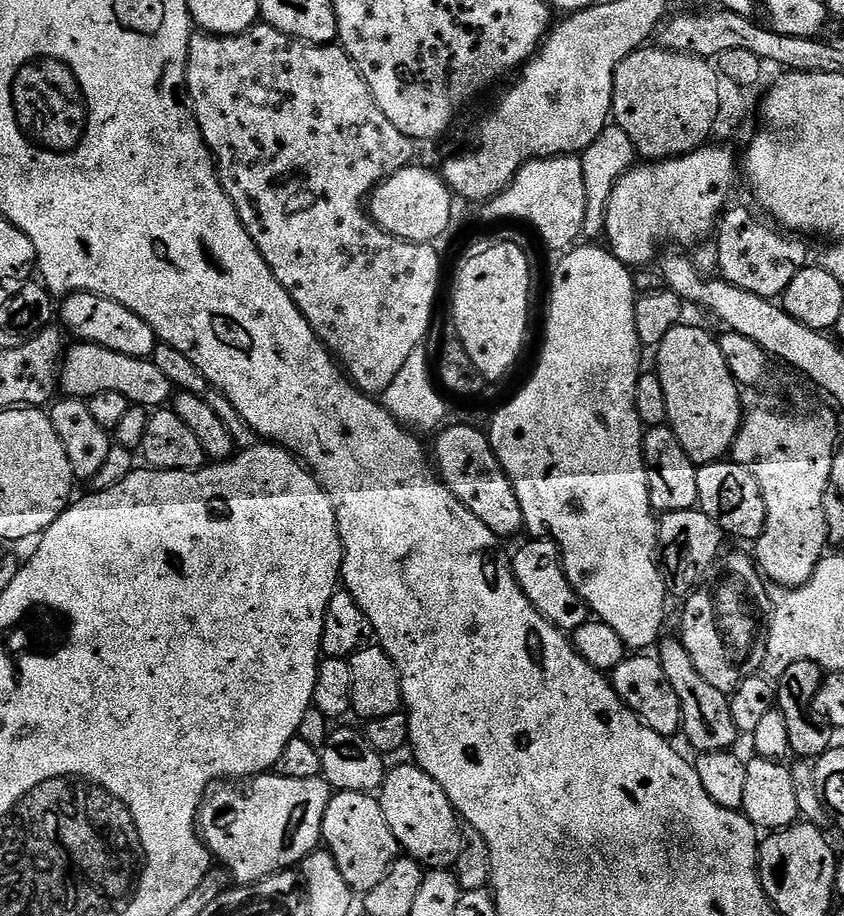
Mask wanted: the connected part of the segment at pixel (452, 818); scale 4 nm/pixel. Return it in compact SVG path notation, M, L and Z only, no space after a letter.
M414 762L387 769L384 783L378 789L382 814L394 834L397 845L428 870L448 870L455 865L466 845L462 824L452 809L446 790Z

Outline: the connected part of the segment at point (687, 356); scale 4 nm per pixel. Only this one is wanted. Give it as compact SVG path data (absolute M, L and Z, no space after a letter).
M681 322L674 330L670 330L670 334L666 334L666 338L662 338L655 356L654 371L662 382L662 390L666 390L666 424L677 435L682 450L686 450L686 454L697 466L725 459L732 451L732 443L736 441L746 408L740 405L742 388L730 374L726 358L722 358L719 339L715 335L712 337L704 328L691 328L687 322Z

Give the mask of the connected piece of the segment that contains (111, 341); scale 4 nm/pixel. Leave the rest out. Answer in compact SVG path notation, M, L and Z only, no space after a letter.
M74 292L63 297L61 306L58 308L58 320L69 333L76 335L75 339L80 342L97 344L106 350L114 350L118 354L126 354L134 358L151 357L152 351L157 346L154 330L138 314L126 310L118 302L114 302L105 296L96 296L92 292Z

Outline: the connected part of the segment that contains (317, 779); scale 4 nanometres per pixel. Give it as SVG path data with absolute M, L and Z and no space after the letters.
M265 774L255 777L248 786L241 796L233 790L224 808L212 804L208 816L198 817L199 831L208 828L204 844L209 853L225 864L227 875L231 879L233 876L236 879L233 881L240 886L256 884L279 872L295 869L301 860L317 851L322 844L326 806L334 795L334 789L320 776L286 778Z

